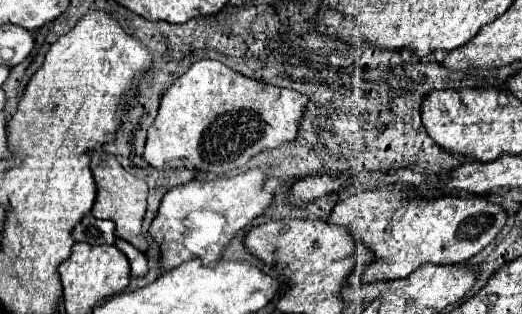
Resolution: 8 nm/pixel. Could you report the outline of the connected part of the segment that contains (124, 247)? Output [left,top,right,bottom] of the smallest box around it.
[115,239,148,277]

